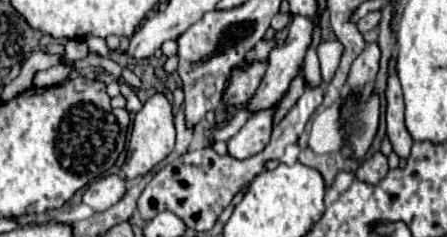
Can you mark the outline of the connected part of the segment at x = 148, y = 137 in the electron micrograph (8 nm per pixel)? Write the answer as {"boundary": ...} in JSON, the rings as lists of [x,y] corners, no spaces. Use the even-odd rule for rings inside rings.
{"boundary":[[[154,94],[144,106],[142,110],[136,114],[134,124],[132,124],[132,136],[130,136],[130,144],[128,144],[128,154],[126,154],[126,162],[120,168],[120,174],[124,180],[134,180],[138,176],[148,174],[158,162],[162,162],[174,148],[174,140],[176,140],[176,132],[174,132],[174,116],[172,116],[172,104],[162,96],[162,94]]]}

